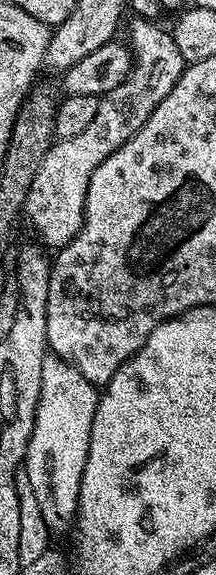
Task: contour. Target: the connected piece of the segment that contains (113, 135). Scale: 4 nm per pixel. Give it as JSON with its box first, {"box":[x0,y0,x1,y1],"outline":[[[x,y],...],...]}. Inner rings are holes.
{"box":[22,16,185,250],"outline":[[[140,16],[134,20],[129,40],[133,64],[125,83],[113,87],[113,91],[99,98],[97,115],[93,115],[93,123],[89,123],[87,133],[73,135],[73,139],[56,140],[37,170],[33,187],[29,187],[27,192],[22,212],[31,220],[36,235],[40,237],[38,240],[48,250],[65,248],[79,234],[83,226],[83,204],[93,171],[106,159],[110,150],[121,148],[131,136],[141,131],[157,103],[173,91],[183,74],[185,62],[181,51],[177,51],[174,36],[168,30],[166,33],[154,20]]]}

